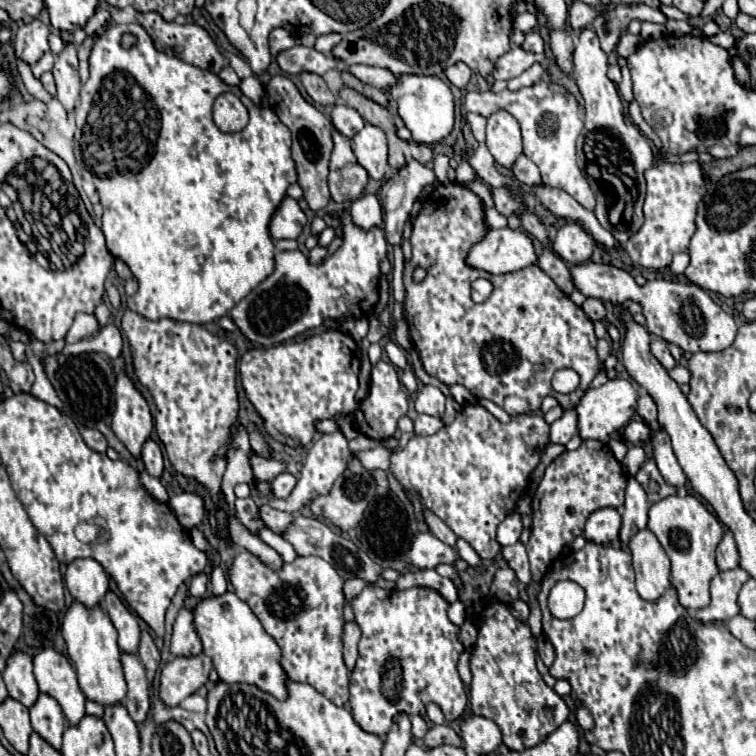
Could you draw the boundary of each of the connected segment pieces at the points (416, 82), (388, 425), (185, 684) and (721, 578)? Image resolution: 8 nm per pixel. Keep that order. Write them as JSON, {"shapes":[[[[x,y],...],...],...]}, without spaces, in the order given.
{"shapes":[[[[398,75],[388,93],[398,103],[398,113],[416,143],[436,143],[450,135],[454,127],[454,99],[450,87],[434,75]]],[[[378,361],[372,367],[372,375],[370,375],[370,389],[368,396],[359,404],[358,411],[354,413],[356,419],[356,427],[378,441],[386,440],[386,437],[392,437],[396,433],[396,423],[402,415],[406,415],[408,411],[408,397],[404,393],[404,387],[398,379],[398,373],[394,369],[392,363],[386,361]]],[[[204,653],[196,657],[176,657],[160,673],[158,697],[166,707],[176,707],[208,681],[210,671],[212,661]]],[[[732,569],[718,573],[710,583],[710,605],[696,611],[696,619],[700,621],[728,621],[738,615],[738,591],[750,575],[744,569]]]]}

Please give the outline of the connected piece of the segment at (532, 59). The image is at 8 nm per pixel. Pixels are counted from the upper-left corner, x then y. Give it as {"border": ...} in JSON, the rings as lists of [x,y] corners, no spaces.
{"border":[[[522,47],[510,49],[496,61],[496,65],[492,69],[492,77],[500,79],[500,81],[508,81],[508,79],[520,75],[522,71],[526,71],[532,63],[542,63],[542,61],[544,61],[544,55],[532,55],[532,53],[524,51]]]}

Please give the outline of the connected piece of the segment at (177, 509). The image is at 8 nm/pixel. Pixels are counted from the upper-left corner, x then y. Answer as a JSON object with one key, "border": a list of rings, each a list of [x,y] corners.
{"border":[[[180,493],[174,495],[168,505],[172,507],[172,511],[176,513],[176,517],[180,519],[180,525],[184,529],[192,529],[196,525],[202,523],[202,519],[206,517],[206,507],[200,495],[194,493]]]}

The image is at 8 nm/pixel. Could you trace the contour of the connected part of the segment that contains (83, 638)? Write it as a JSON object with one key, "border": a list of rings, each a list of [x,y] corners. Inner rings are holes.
{"border":[[[74,601],[62,617],[62,637],[68,647],[68,657],[76,667],[82,693],[102,705],[120,703],[126,695],[126,683],[120,667],[120,647],[116,643],[116,629],[102,605],[86,607]]]}

